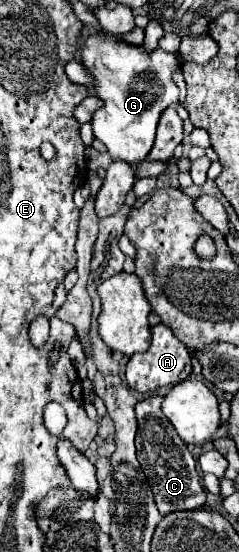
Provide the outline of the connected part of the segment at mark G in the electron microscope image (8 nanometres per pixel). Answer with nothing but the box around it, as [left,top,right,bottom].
[82,33,178,169]

